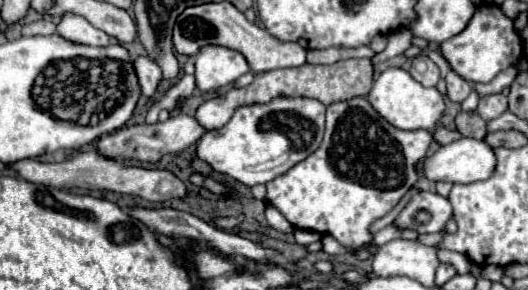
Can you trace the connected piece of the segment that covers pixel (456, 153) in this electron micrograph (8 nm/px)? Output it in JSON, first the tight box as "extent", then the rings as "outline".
{"extent":[425,137,497,183],"outline":[[[461,137],[445,147],[439,147],[425,159],[425,175],[431,181],[477,183],[493,175],[497,155],[485,141]]]}

